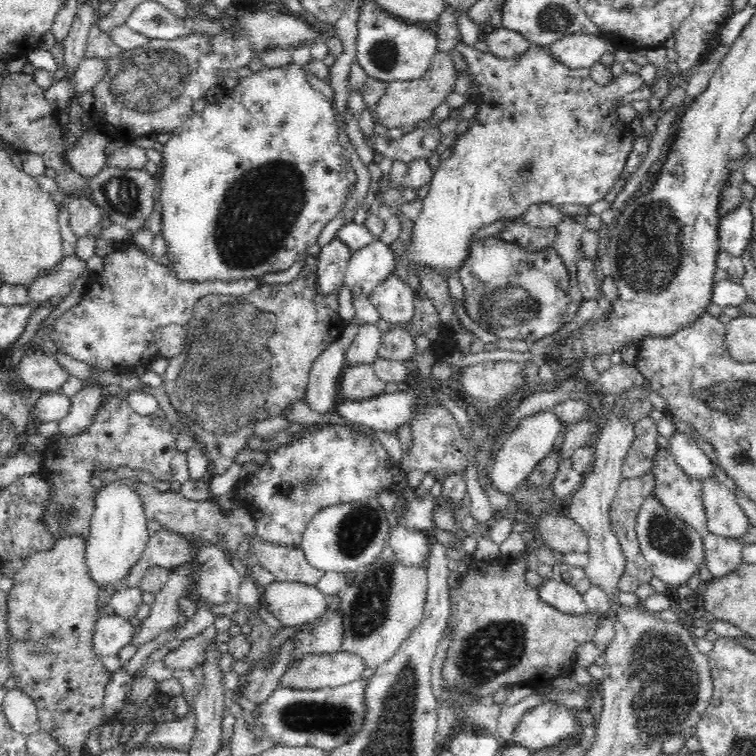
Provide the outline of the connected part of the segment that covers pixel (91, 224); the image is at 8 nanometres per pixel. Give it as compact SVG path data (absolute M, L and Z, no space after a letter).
M89 195L80 196L69 205L69 226L76 237L86 236L105 216Z

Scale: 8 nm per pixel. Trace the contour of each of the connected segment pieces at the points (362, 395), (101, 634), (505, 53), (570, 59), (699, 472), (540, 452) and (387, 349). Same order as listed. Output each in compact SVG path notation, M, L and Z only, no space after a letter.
M346 365L341 375L342 396L346 401L365 401L385 393L385 383L378 379L372 365Z
M108 611L98 617L94 628L93 650L102 657L117 656L134 639L134 626L128 619Z
M506 28L485 31L483 38L489 52L500 58L518 58L522 52L532 46L522 34Z
M576 33L564 36L548 47L550 54L572 69L592 68L602 54L613 52L615 46L600 34Z
M675 433L670 439L670 450L678 466L690 478L708 480L716 476L712 460L698 447L688 434Z
M552 410L540 412L540 414L527 415L518 427L508 436L502 448L499 449L492 468L488 470L488 477L495 490L502 492L507 498L511 498L512 492L524 479L555 449L554 444L558 436L562 436L562 422L560 416Z
M390 327L382 334L379 358L402 361L410 364L410 358L416 355L415 336L405 328Z

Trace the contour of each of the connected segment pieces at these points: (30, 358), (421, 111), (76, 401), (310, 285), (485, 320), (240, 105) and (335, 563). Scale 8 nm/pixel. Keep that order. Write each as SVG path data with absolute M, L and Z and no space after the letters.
M28 351L15 368L13 379L46 394L62 389L69 379L69 372L42 351Z
M438 50L432 59L430 68L422 78L413 81L389 82L384 96L378 101L375 110L372 112L373 118L386 128L401 128L408 123L414 124L420 122L420 120L430 119L434 114L434 109L445 102L448 94L453 91L456 78L457 70L453 56L449 52Z
M89 379L74 397L70 398L72 406L69 414L59 421L59 435L76 435L87 431L91 418L103 405L102 387L97 380Z
M308 255L300 274L292 282L267 284L241 297L210 294L196 303L193 317L185 326L187 339L183 352L169 360L163 388L180 416L176 427L194 439L191 448L200 448L213 473L223 475L258 437L258 422L287 414L305 401L310 370L333 342L341 338L347 324L340 317L338 291L322 292L317 283L318 259Z
M498 236L475 239L470 246L469 257L457 276L464 287L464 310L479 326L496 334L498 339L525 339L531 346L544 336L554 334L567 322L572 322L581 305L581 301L574 301L568 294L570 275L554 248L530 253Z
M294 62L290 66L282 66L282 68L268 68L264 65L262 70L254 72L251 76L242 77L239 79L238 85L233 89L226 89L224 96L220 97L218 101L209 103L204 107L204 109L199 113L193 113L193 116L188 118L180 128L174 129L172 131L172 136L167 142L163 144L163 157L162 165L160 168L160 173L162 178L158 183L158 204L161 204L161 234L164 240L167 242L167 255L169 256L171 262L171 272L183 281L183 284L201 284L202 282L212 282L212 281L240 281L242 278L248 279L261 279L268 272L280 272L283 270L288 270L296 260L298 260L298 255L304 252L308 246L312 246L318 242L318 236L322 232L322 228L330 222L333 218L336 218L336 214L344 208L344 202L349 198L350 193L348 192L349 181L346 177L346 170L350 166L346 162L346 158L342 155L342 146L338 142L338 125L336 125L336 114L333 106L333 101L327 99L321 92L318 92L310 82L306 79L306 74L304 73L304 67L300 66Z
M372 496L320 510L308 523L300 547L308 563L318 570L355 574L382 554L389 530L388 513L380 506L378 498Z

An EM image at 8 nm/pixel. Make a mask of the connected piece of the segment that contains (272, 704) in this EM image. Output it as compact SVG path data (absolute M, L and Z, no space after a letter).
M358 679L354 682L346 683L344 686L337 686L337 687L322 687L321 689L316 690L298 690L295 687L280 687L276 688L274 692L270 695L270 698L266 700L266 702L262 702L258 706L259 717L254 717L254 712L252 712L252 719L247 722L248 728L250 731L254 731L254 735L256 737L260 737L262 741L268 742L269 745L282 745L282 746L290 746L290 747L316 747L325 751L330 751L332 749L337 749L338 746L346 745L353 737L356 737L358 733L365 726L365 719L368 717L368 695L366 694L366 690L369 686L369 679Z

